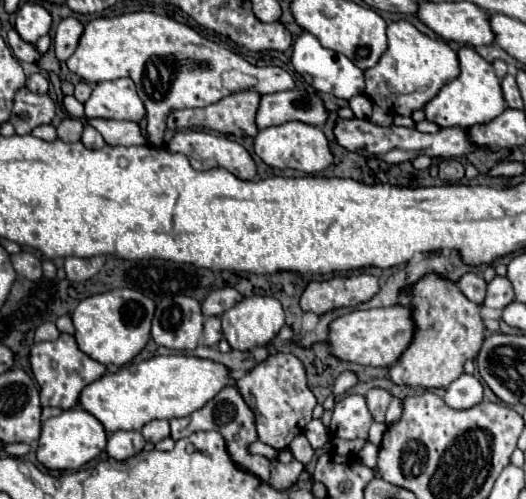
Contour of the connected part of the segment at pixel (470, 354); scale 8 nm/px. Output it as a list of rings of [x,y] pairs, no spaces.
[[[434,273],[424,275],[414,287],[408,289],[412,295],[412,315],[416,321],[416,333],[412,345],[404,351],[404,355],[390,367],[390,379],[398,385],[412,387],[448,387],[454,379],[458,379],[464,369],[466,359],[476,359],[478,347],[484,341],[484,323],[480,319],[480,307],[468,301],[462,291]]]

